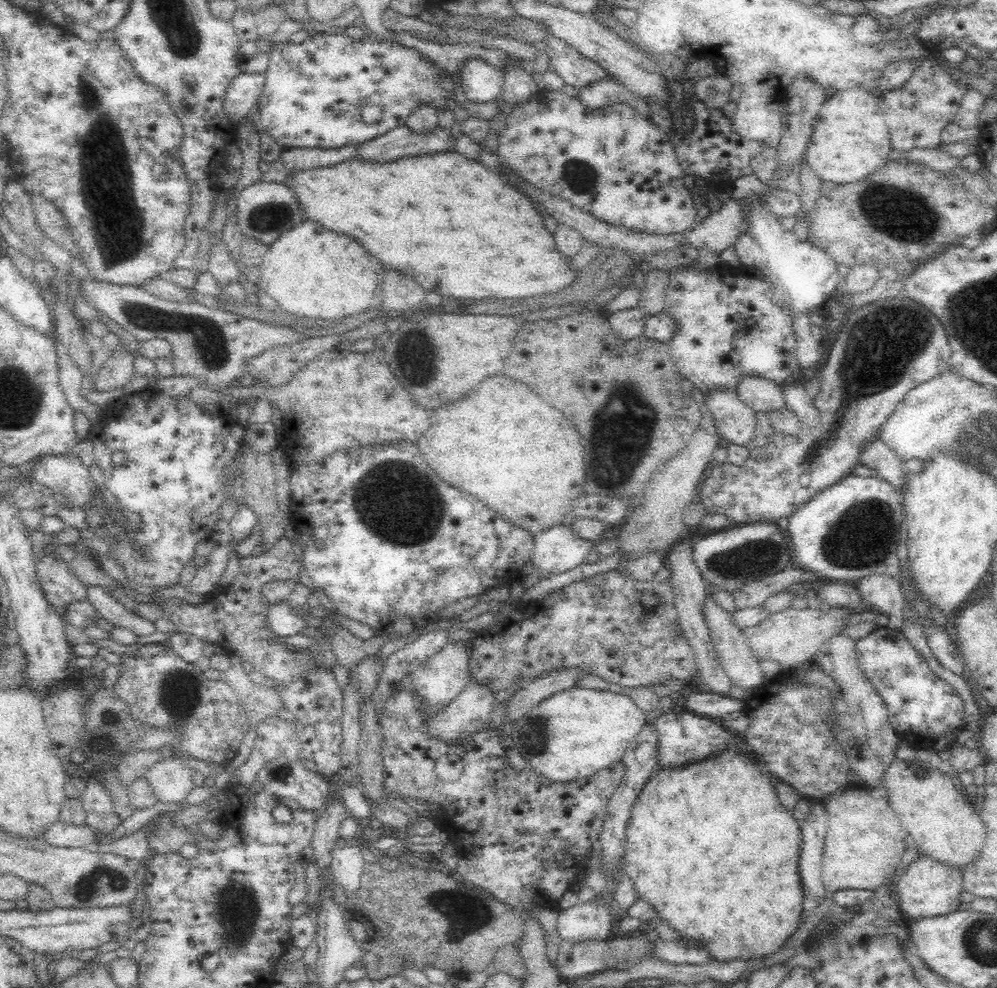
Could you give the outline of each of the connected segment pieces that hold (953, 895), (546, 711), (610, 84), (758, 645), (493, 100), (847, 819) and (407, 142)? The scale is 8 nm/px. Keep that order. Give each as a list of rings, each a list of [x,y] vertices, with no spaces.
[[[924,856],[910,864],[910,868],[902,874],[897,884],[899,910],[904,916],[908,916],[904,918],[905,921],[948,914],[958,910],[962,891],[963,872],[961,869],[952,868],[949,864]]]
[[[580,685],[558,692],[530,710],[520,719],[520,730],[512,736],[516,750],[534,770],[550,781],[568,783],[586,778],[599,770],[620,763],[628,744],[638,736],[648,716],[637,708],[635,702],[616,688],[611,690],[590,690]]]
[[[614,79],[599,80],[583,86],[577,97],[591,109],[632,101],[628,90]]]
[[[800,603],[788,609],[770,613],[756,626],[750,626],[741,631],[756,659],[764,658],[774,661],[788,670],[812,661],[826,641],[842,632],[850,621],[857,618],[858,611],[834,607],[827,607],[820,611]]]
[[[481,58],[463,61],[457,71],[461,82],[461,93],[471,101],[489,105],[500,105],[504,72]]]
[[[843,789],[828,796],[823,803],[828,813],[828,834],[821,877],[827,897],[847,888],[874,891],[892,874],[900,862],[902,850],[906,850],[906,832],[900,826],[900,820],[886,806],[888,802],[883,795],[867,790]]]
[[[406,125],[396,128],[364,142],[356,147],[354,159],[370,162],[390,162],[404,157],[450,150],[450,144],[457,143],[450,135],[450,128],[439,125],[429,133],[417,133]]]

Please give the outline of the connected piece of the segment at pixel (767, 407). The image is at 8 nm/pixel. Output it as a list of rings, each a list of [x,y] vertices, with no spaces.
[[[744,376],[736,386],[737,395],[756,413],[774,412],[786,407],[780,384],[760,376]]]

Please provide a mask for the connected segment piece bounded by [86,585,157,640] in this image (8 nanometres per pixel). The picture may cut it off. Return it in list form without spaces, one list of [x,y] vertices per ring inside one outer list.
[[[87,585],[86,598],[106,622],[132,630],[142,640],[157,638],[154,622],[126,609],[127,604],[120,603],[102,587]]]

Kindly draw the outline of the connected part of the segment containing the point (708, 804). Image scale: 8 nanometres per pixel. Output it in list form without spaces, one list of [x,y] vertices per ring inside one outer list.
[[[726,748],[700,762],[693,762],[681,767],[662,767],[654,776],[647,778],[646,784],[631,808],[631,815],[625,830],[625,874],[630,877],[638,898],[652,904],[657,912],[657,921],[666,922],[670,928],[680,933],[679,939],[694,941],[702,944],[711,960],[731,961],[734,959],[752,959],[772,961],[781,957],[787,948],[786,938],[794,939],[803,934],[805,926],[798,916],[802,904],[807,905],[806,898],[802,894],[802,884],[798,878],[798,858],[802,846],[800,834],[800,822],[791,812],[782,808],[778,796],[776,796],[775,781],[770,776],[764,775],[760,769],[758,760],[746,758],[738,749]]]

